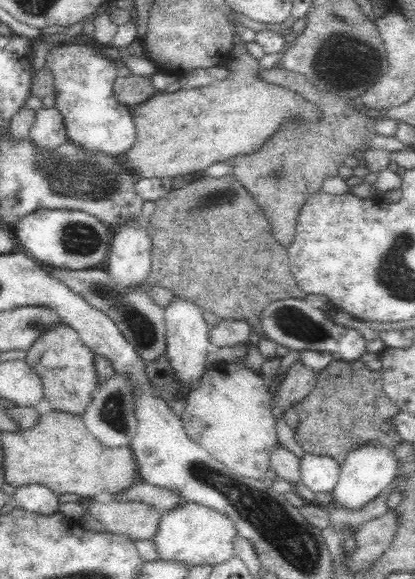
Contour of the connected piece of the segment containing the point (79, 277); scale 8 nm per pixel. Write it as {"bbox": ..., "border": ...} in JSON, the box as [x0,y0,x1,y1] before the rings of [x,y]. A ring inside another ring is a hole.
{"bbox":[47,268,166,362],"border":[[[85,268],[81,270],[59,269],[47,272],[55,279],[61,280],[69,289],[85,298],[89,305],[103,311],[115,322],[121,334],[135,347],[137,354],[146,362],[157,360],[163,352],[166,352],[166,324],[164,308],[157,306],[147,296],[146,290],[150,284],[139,286],[135,290],[118,290],[114,286],[111,275],[99,268]]]}

